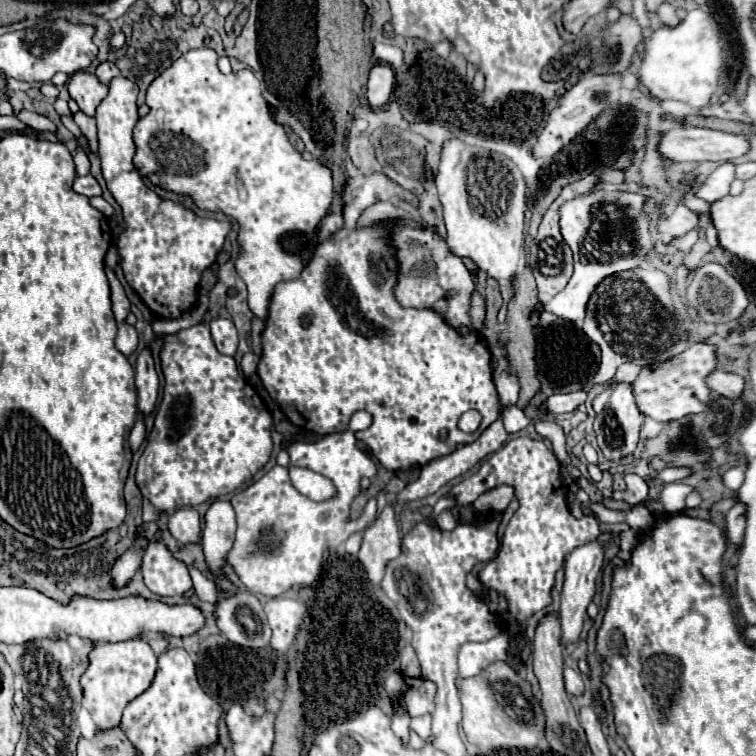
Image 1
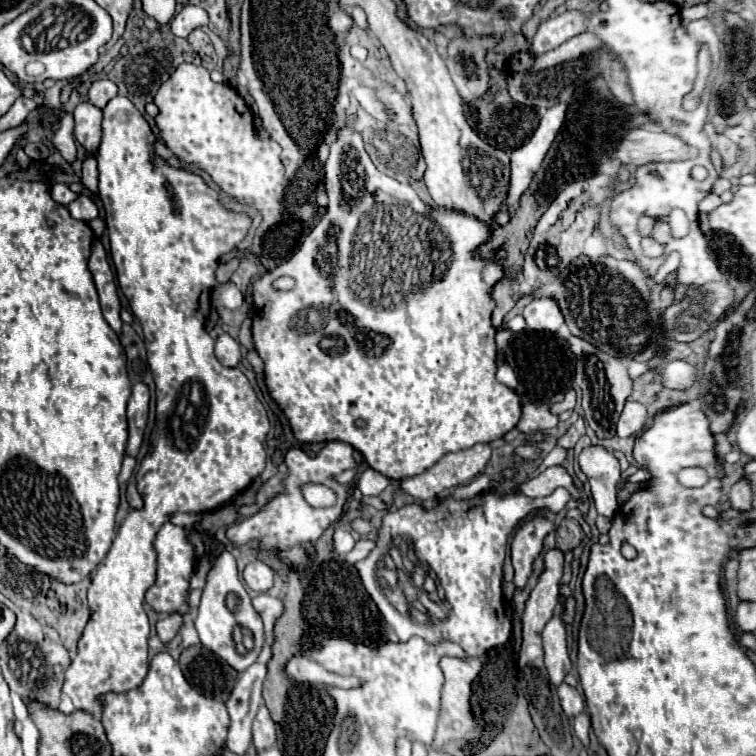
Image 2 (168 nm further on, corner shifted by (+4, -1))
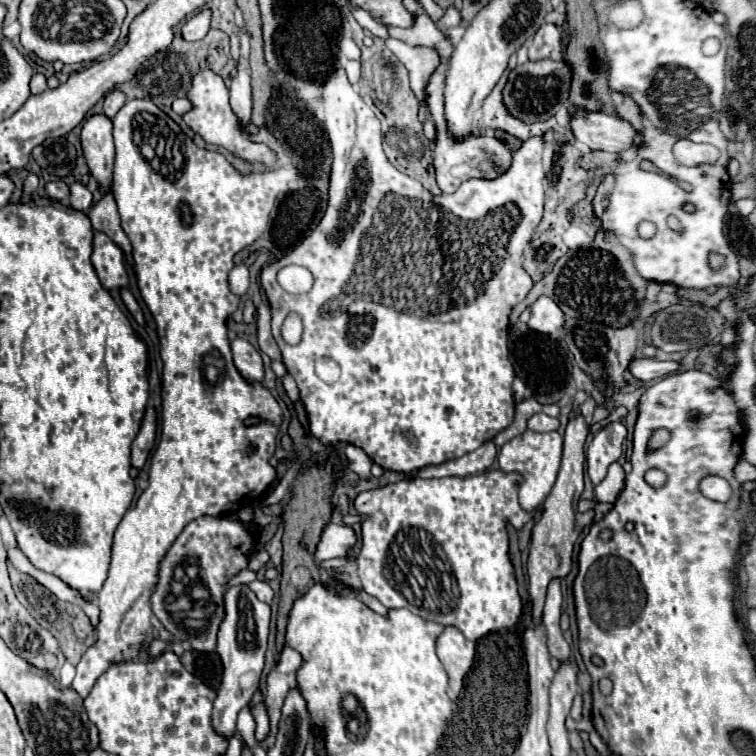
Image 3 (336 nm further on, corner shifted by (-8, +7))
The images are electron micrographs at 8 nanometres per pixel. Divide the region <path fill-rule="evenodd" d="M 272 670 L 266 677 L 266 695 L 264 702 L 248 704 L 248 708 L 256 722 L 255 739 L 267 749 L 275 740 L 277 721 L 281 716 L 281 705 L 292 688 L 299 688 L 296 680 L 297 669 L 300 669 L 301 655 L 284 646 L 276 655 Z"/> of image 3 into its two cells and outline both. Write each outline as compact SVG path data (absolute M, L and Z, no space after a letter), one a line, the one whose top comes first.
M284 646L281 653L276 655L273 665L268 677L266 677L266 695L263 702L267 706L272 720L270 739L267 739L266 743L262 743L265 749L270 748L275 740L277 721L280 720L281 705L283 705L286 695L290 689L299 688L296 672L297 669L300 669L301 655L294 649Z
M263 703L248 704L248 708L253 715L253 721L256 722L255 739L259 743L266 743L270 739L272 730L272 720L268 713L267 706Z

